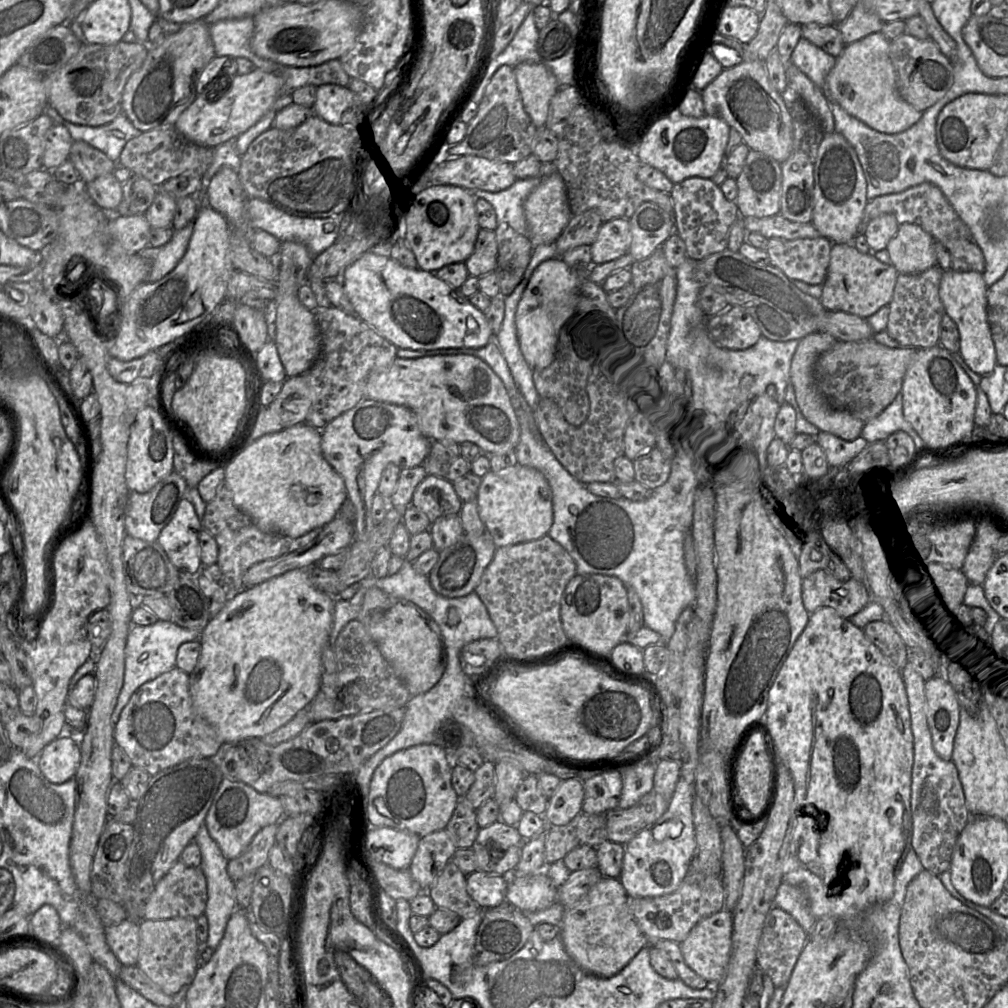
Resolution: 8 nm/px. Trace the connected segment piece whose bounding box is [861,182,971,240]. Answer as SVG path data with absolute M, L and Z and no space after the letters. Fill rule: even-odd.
M923 182L899 193L880 195L866 204L861 232L874 218L881 214L893 215L899 224L917 224L935 240L945 238L971 238L969 227L957 214L941 189L933 183Z

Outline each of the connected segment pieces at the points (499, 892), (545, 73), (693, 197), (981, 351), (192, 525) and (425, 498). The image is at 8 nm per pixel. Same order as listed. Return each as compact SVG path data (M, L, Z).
M476 870L466 878L467 892L481 909L499 906L506 901L508 879L504 876L490 876Z
M520 63L514 74L525 111L535 125L546 126L550 101L560 89L557 78L544 63Z
M689 177L674 184L669 193L673 203L675 232L684 241L687 257L701 261L727 249L731 225L740 217L734 201L728 201L711 179Z
M943 271L939 286L939 297L945 313L955 322L959 331L959 353L970 369L980 376L989 376L997 364L987 319L987 289L982 274L976 271Z
M183 498L157 542L181 574L197 575L203 565L199 557L199 533L203 529L193 504Z
M435 475L425 477L416 487L411 500L411 505L424 512L431 524L439 517L459 514L462 503L452 482Z

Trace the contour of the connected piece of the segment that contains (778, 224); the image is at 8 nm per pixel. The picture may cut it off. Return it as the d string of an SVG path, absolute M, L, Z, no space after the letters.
M780 214L764 218L745 217L742 220L747 232L759 233L767 239L795 240L820 237L812 223L792 222Z

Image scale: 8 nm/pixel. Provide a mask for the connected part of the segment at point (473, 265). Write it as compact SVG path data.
M480 229L475 248L465 262L469 277L478 280L495 272L498 257L498 244L495 231Z

